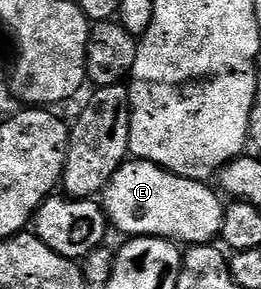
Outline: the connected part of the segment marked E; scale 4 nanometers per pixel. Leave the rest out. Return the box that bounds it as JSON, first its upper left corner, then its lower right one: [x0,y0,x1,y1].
[103,160,225,247]

